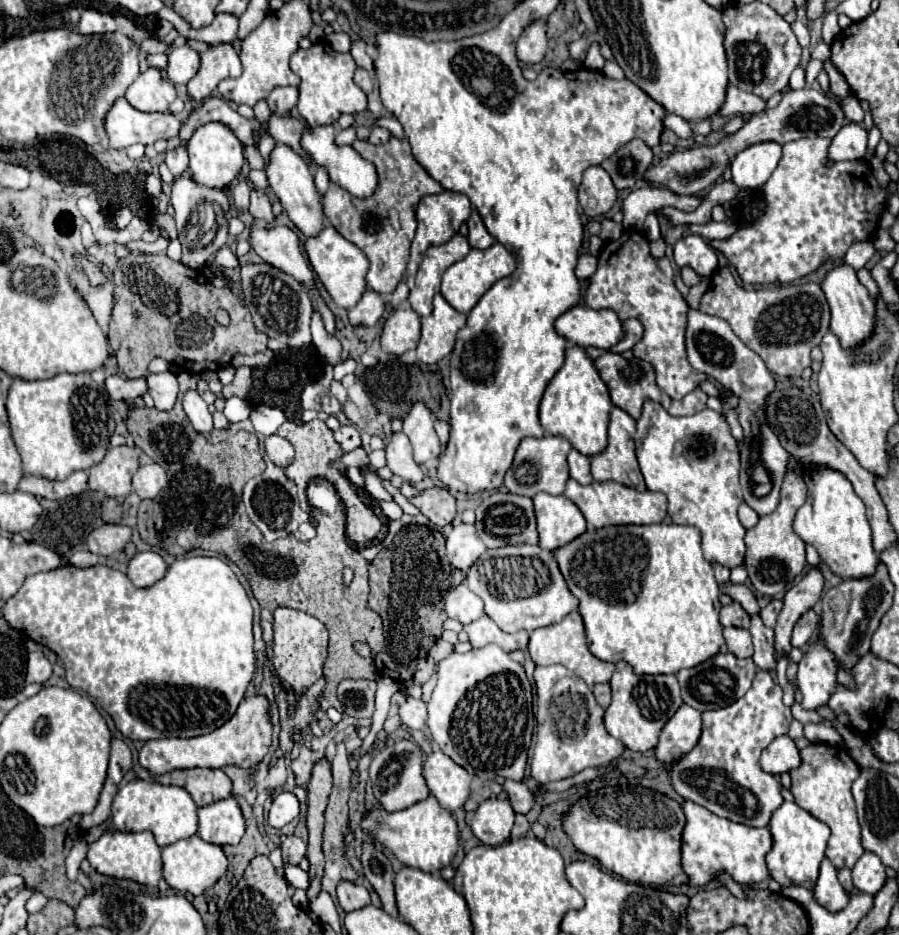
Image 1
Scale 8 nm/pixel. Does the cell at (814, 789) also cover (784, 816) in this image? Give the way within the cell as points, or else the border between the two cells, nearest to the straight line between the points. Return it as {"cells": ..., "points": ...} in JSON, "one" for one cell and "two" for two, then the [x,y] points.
{"cells":"two","points":[[794,801],[796,801],[798,806],[810,812],[814,818],[821,820],[830,827],[831,836],[827,843],[825,857]]}

